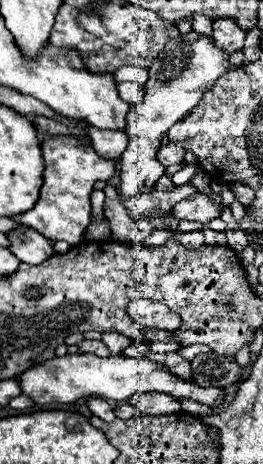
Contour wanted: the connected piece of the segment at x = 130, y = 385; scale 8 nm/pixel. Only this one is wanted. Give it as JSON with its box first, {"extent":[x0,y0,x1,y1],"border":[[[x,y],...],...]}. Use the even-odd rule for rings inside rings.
{"extent":[17,354,225,408],"border":[[[67,354],[63,358],[53,358],[51,362],[45,362],[41,366],[31,366],[31,370],[25,370],[17,378],[23,386],[23,394],[31,396],[35,404],[39,406],[61,404],[61,402],[73,404],[79,398],[89,398],[89,396],[121,402],[121,400],[129,400],[131,396],[139,392],[163,392],[163,394],[173,396],[175,400],[191,398],[211,408],[217,408],[219,404],[223,404],[223,398],[225,398],[225,390],[221,388],[197,386],[191,380],[183,380],[171,374],[159,362],[153,362],[149,358],[131,358],[125,354],[107,356],[107,358],[99,358],[95,354],[73,354],[73,356]]]}

